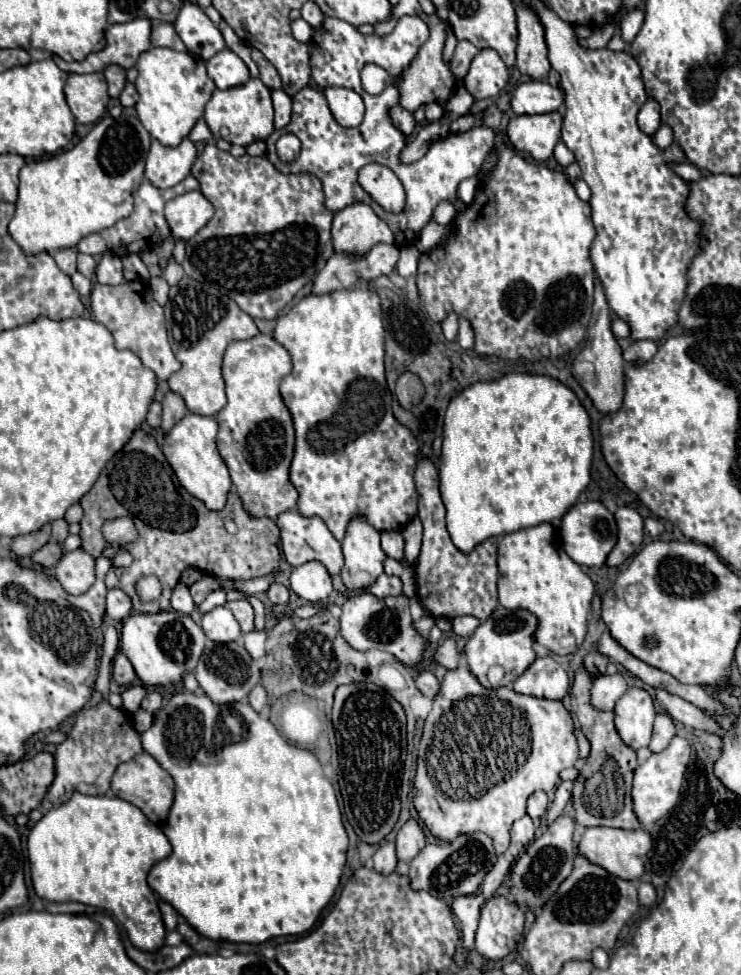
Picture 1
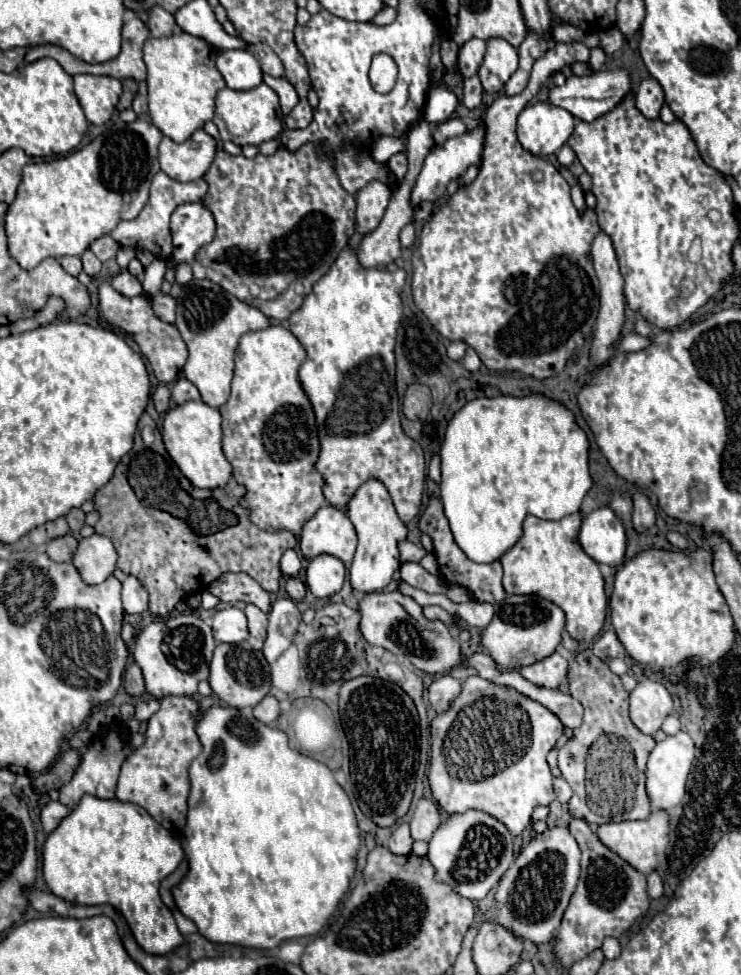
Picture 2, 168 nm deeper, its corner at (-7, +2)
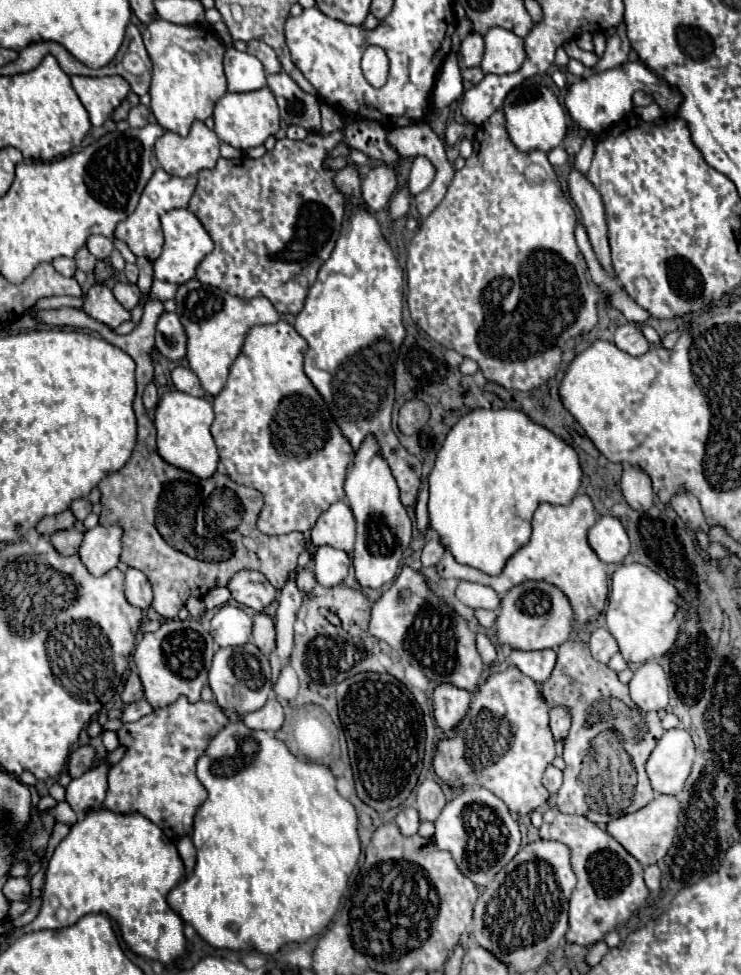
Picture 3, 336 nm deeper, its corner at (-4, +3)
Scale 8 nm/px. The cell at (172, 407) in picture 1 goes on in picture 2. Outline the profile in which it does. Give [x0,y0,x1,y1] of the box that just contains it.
[172,375,200,405]

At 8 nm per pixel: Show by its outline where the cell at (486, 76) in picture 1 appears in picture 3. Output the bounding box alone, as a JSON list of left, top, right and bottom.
[481,28,523,74]

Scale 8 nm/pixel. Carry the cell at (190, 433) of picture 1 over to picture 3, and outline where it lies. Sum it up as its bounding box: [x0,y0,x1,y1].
[155,390,219,478]

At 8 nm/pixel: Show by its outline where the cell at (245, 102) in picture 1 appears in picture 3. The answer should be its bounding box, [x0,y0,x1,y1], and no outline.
[213,88,279,150]

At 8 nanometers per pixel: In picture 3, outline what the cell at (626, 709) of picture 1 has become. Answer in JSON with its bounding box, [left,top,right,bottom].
[629,660,669,712]

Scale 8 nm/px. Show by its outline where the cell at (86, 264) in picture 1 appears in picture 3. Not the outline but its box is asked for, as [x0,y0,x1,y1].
[75,248,97,272]

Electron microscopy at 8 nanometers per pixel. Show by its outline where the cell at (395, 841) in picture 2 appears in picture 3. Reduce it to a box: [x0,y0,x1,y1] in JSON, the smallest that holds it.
[395,808,419,836]

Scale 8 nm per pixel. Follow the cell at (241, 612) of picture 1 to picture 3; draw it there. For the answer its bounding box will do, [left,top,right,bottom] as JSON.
[253,614,275,654]

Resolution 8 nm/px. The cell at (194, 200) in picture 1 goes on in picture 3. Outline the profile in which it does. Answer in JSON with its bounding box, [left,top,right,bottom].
[153,208,213,284]

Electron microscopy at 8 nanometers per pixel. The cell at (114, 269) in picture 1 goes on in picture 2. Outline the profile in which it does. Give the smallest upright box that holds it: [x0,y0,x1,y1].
[112,271,144,297]

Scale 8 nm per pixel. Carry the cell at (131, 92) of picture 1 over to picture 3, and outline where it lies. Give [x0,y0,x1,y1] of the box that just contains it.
[127,104,149,128]

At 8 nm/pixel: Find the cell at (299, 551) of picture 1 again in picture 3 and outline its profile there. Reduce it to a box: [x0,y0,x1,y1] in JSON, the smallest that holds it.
[311,502,355,554]

